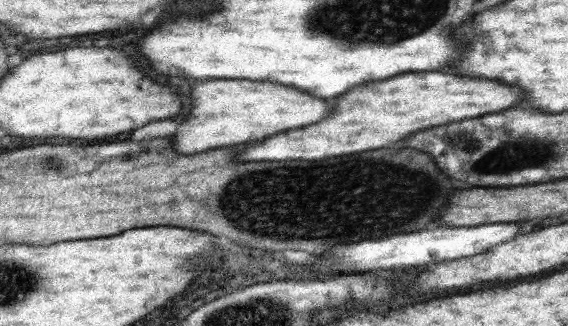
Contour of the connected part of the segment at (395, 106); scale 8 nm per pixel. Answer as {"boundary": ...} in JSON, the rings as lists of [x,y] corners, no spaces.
{"boundary":[[[408,73],[392,77],[386,81],[368,83],[350,89],[333,101],[334,113],[318,125],[308,125],[302,131],[276,133],[262,143],[246,147],[238,159],[240,161],[284,161],[284,159],[304,159],[320,161],[324,157],[340,157],[370,149],[380,149],[388,143],[396,143],[406,135],[413,135],[422,129],[438,128],[462,120],[471,120],[488,113],[498,113],[518,103],[524,93],[518,87],[500,85],[488,79],[456,77],[448,73]]]}

